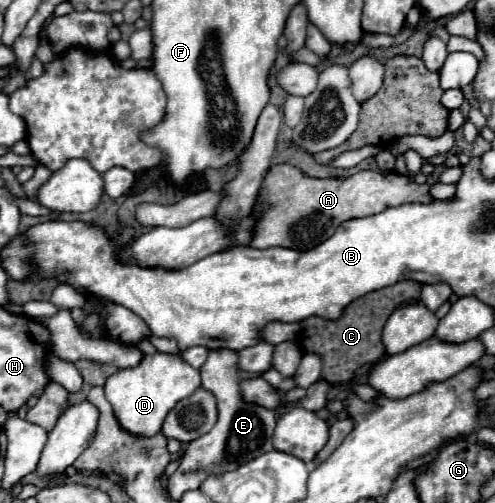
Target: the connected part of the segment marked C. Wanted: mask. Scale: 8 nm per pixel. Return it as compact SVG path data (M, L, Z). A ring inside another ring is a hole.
M401 281L391 287L367 293L355 299L353 303L349 303L337 321L327 321L321 317L305 319L303 331L297 339L303 351L319 353L325 359L325 365L323 365L325 381L329 381L331 385L349 383L353 381L357 369L361 369L365 363L375 365L379 363L379 359L385 357L385 347L381 341L381 331L383 331L385 321L397 307L411 303L413 299L419 301L419 291L421 291L421 285L417 281Z

